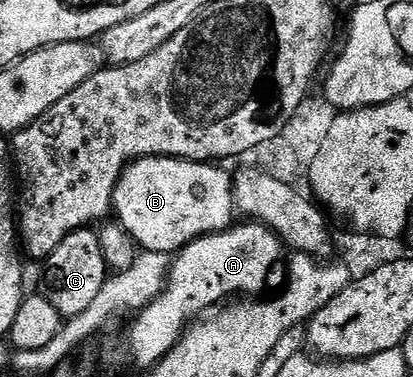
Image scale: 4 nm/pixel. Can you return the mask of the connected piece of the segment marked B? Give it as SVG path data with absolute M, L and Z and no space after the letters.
M138 158L129 163L121 174L113 193L116 221L129 233L142 251L176 255L185 245L207 234L218 234L234 225L235 203L230 171L207 162L190 162L183 158Z

